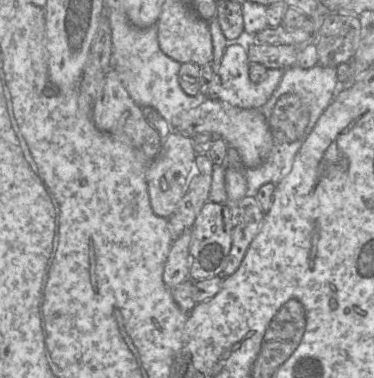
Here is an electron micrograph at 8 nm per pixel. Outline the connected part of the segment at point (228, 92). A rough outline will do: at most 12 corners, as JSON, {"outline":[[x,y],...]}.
{"outline":[[240,44],[227,45],[216,73],[218,99],[261,109],[286,69],[267,69],[253,83]]}

